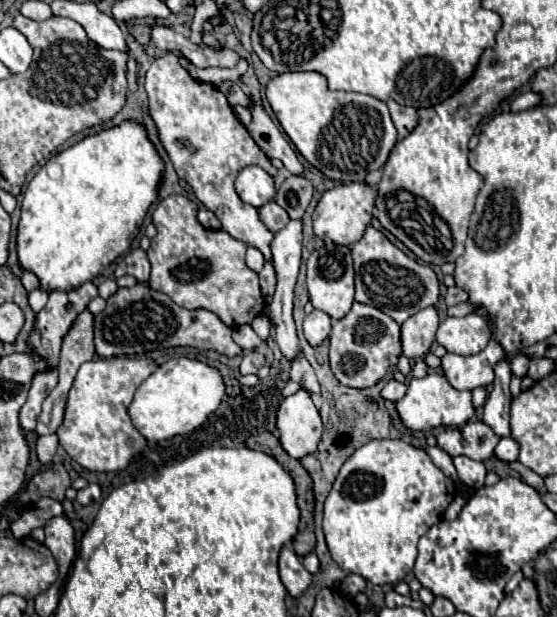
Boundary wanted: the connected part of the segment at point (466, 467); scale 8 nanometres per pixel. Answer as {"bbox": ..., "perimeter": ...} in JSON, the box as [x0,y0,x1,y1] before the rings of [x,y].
{"bbox":[453,455,487,489],"perimeter":[[[459,455],[459,457],[453,457],[453,463],[455,463],[455,469],[459,473],[459,479],[465,485],[469,485],[473,489],[483,487],[487,469],[485,469],[485,465],[481,461],[473,461],[473,459],[467,459],[465,455]]]}

